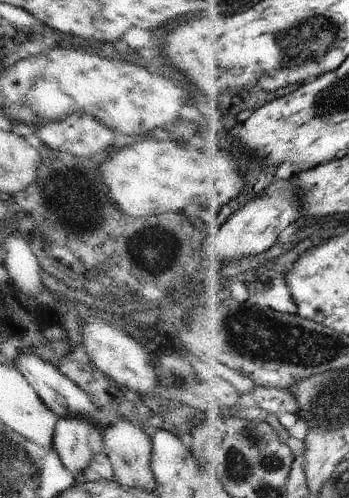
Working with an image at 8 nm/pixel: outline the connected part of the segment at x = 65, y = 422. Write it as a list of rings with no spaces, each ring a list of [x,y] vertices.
[[[62,418],[58,419],[55,424],[55,431],[53,434],[53,448],[56,449],[62,464],[68,469],[70,474],[73,474],[78,482],[82,482],[82,474],[87,469],[89,463],[92,459],[100,453],[105,444],[103,441],[103,436],[100,431],[89,421],[85,419],[71,419]]]

